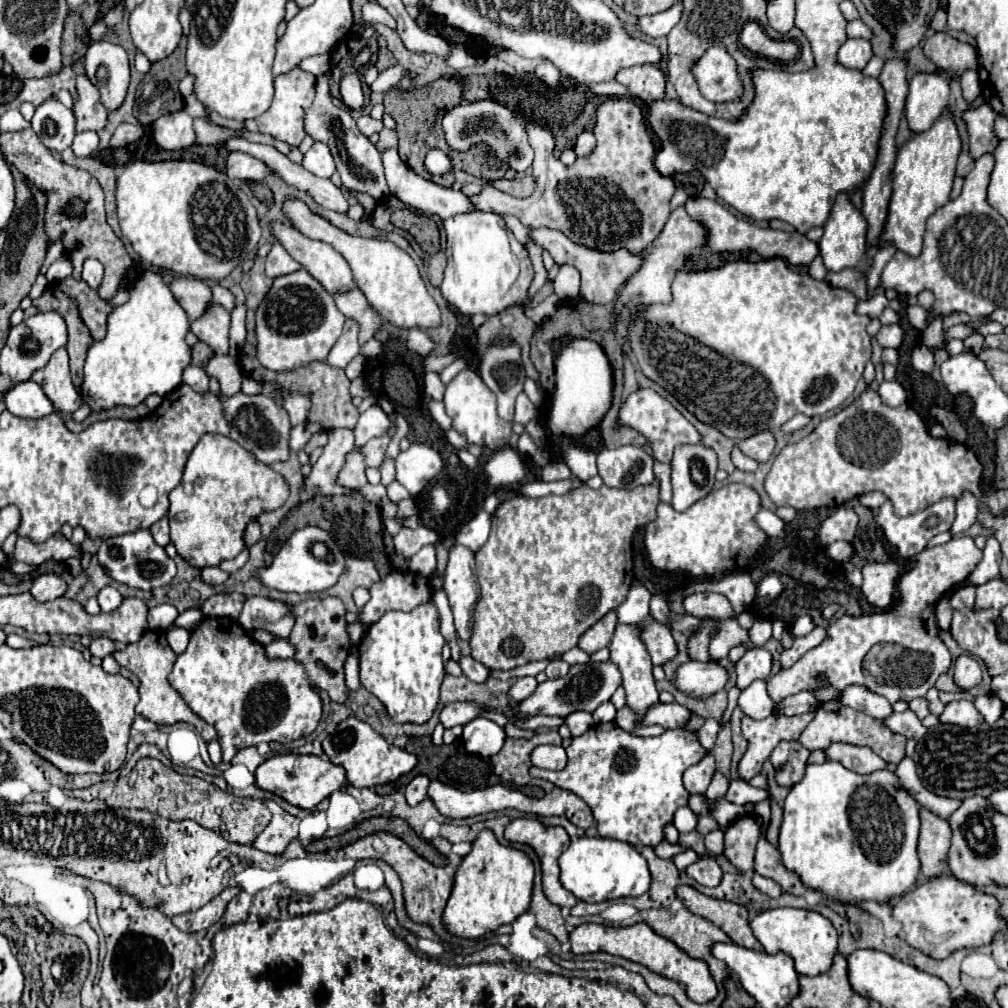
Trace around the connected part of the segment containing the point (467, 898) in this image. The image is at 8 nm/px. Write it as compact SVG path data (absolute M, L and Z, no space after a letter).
M484 829L472 843L472 851L458 867L454 889L444 909L444 925L450 933L466 939L482 937L504 923L516 921L518 915L528 911L534 885L532 859L514 847L504 847L496 841L494 833Z

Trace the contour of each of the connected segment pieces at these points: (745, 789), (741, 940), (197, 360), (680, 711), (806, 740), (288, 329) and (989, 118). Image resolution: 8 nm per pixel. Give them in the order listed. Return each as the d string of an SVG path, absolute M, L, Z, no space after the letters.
M738 779L738 781L732 781L730 783L730 789L726 793L726 799L730 803L736 803L736 805L756 805L760 801L766 801L770 799L770 793L766 789L758 789L758 787L752 787L750 783Z
M680 885L676 889L676 893L688 911L718 925L736 945L748 947L754 951L762 949L762 945L758 943L758 939L754 937L754 933L750 929L746 907L740 907L736 903L730 903L730 901L706 897L706 895L702 895L696 889L686 887L686 885Z
M198 341L198 343L192 347L192 363L194 363L196 367L204 367L212 355L214 355L214 351L212 351L206 343L202 343L202 341Z
M658 703L648 709L642 725L662 725L664 729L684 729L692 713L678 703Z
M836 699L830 703L822 703L816 709L816 717L810 721L810 725L802 731L800 739L798 739L808 751L816 751L816 749L828 749L832 743L848 743L848 745L862 745L862 747L870 747L876 755L880 755L884 761L888 763L900 763L900 759L904 759L904 745L906 745L906 737L892 733L888 727L884 727L878 719L864 715L862 711L844 707L842 703L838 703Z
M298 269L274 279L268 295L256 309L256 349L258 361L270 371L294 371L312 361L324 361L342 333L346 317L336 309L332 295Z
M984 103L974 111L964 113L970 131L970 153L974 159L978 159L984 153L992 153L996 149L996 143L1000 143L1000 137L994 133L996 117L998 113L992 111L988 103Z

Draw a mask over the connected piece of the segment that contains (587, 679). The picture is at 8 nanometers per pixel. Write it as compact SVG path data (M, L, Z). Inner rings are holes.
M606 661L606 663L586 663L586 665L572 665L566 677L560 679L546 679L544 683L538 683L536 691L516 703L516 715L520 719L526 719L530 715L560 715L560 717L568 717L574 711L596 711L596 707L604 701L608 701L612 697L612 693L622 685L622 677L620 671L614 663Z

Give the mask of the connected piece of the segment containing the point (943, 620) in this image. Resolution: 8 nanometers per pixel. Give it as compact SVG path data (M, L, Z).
M944 595L936 605L936 619L938 619L938 625L942 631L950 631L950 623L952 623L952 607L950 607L948 599L950 599L950 595Z

